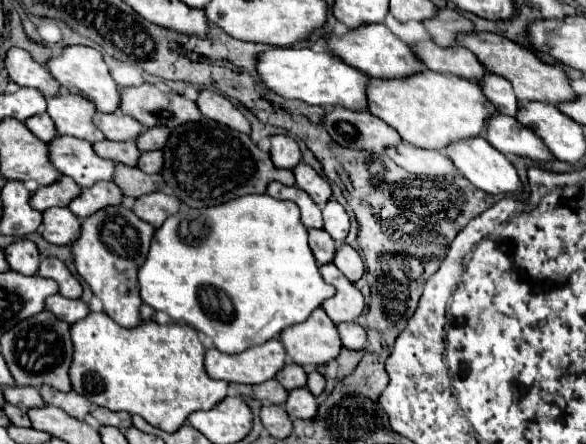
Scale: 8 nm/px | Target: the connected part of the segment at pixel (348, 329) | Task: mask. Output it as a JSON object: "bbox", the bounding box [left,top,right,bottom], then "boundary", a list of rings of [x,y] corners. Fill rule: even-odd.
{"bbox":[337,322,367,350],"boundary":[[[341,322],[337,324],[341,342],[349,350],[365,350],[367,346],[367,334],[357,322]]]}

